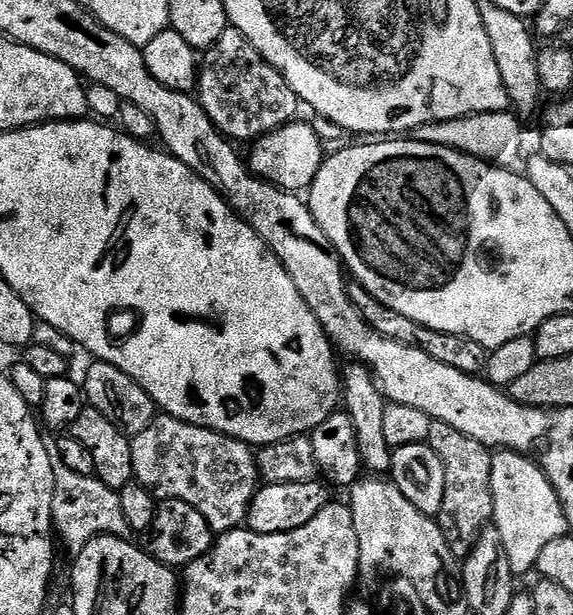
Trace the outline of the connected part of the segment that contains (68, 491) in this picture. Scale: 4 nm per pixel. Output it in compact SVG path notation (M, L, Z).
M59 458L53 460L55 473L55 493L53 494L53 529L56 538L70 553L84 549L92 539L100 535L114 535L117 539L129 539L134 534L127 517L123 517L123 508L119 505L118 492L112 491L96 475L71 473L67 465Z

